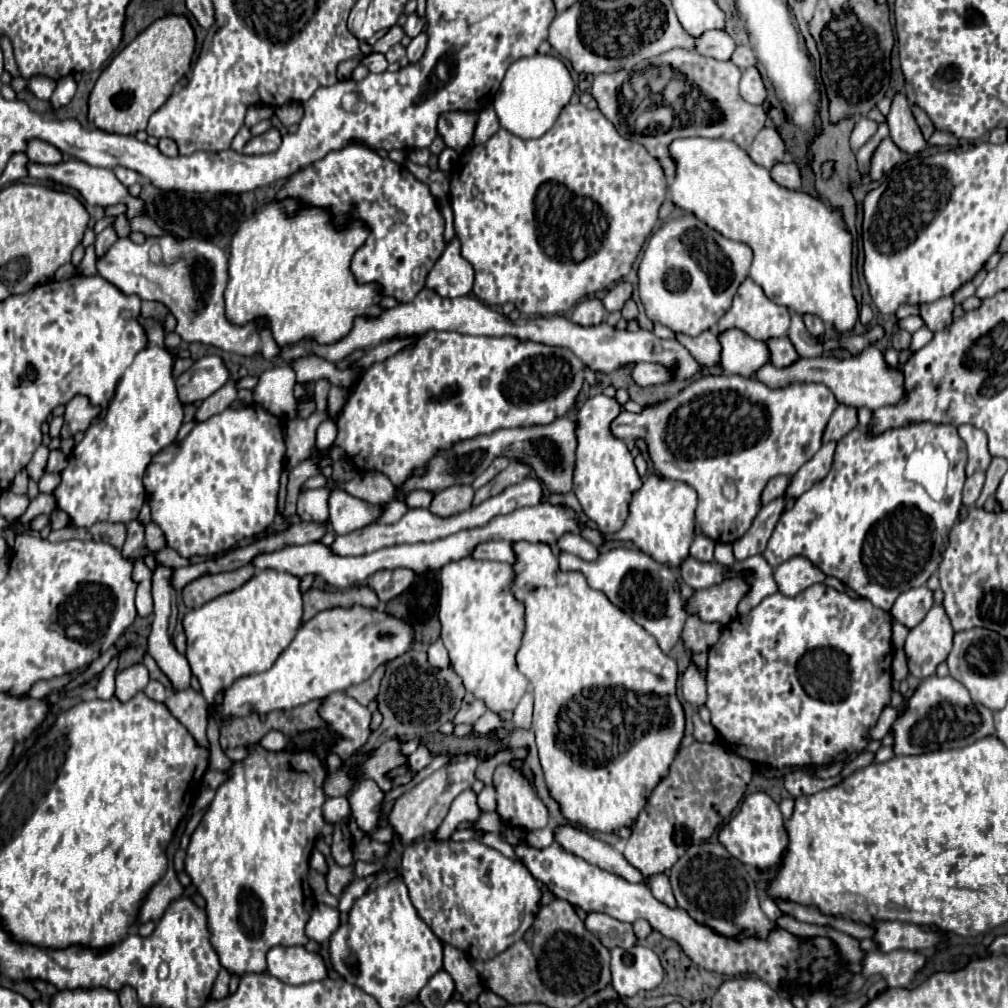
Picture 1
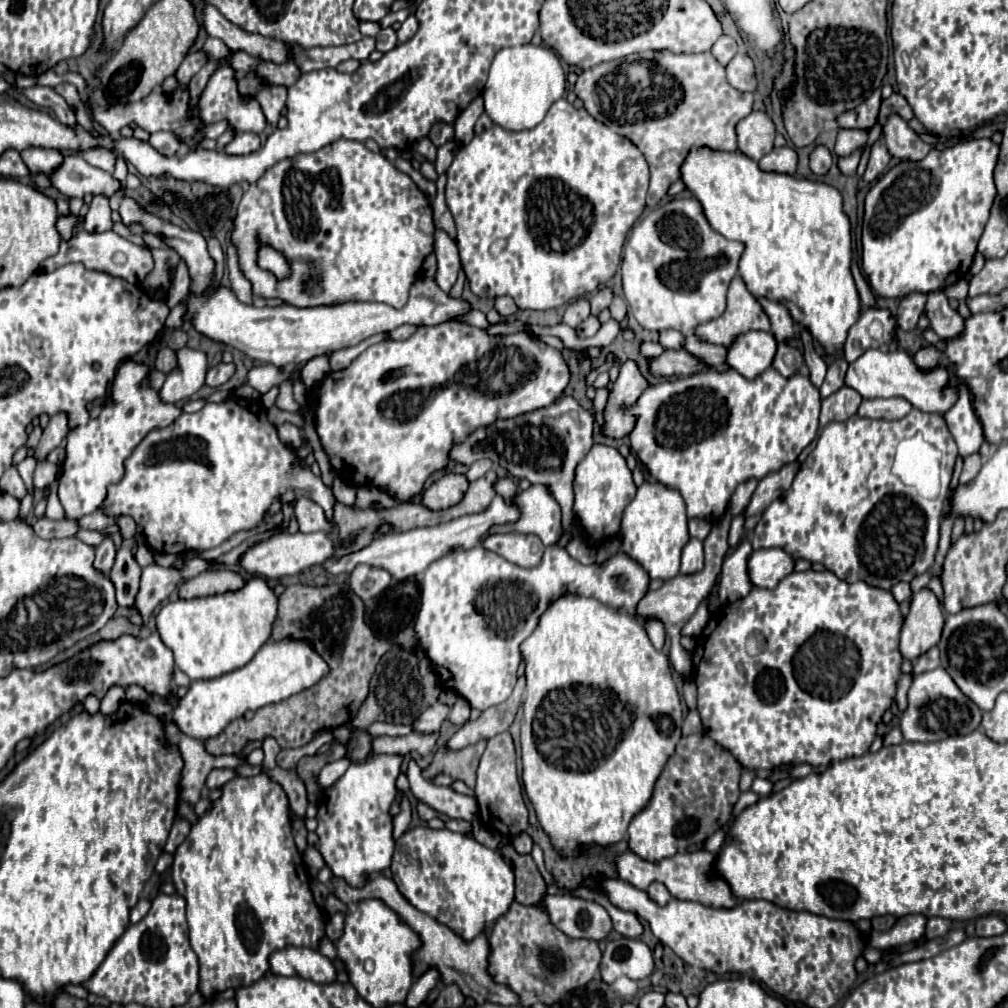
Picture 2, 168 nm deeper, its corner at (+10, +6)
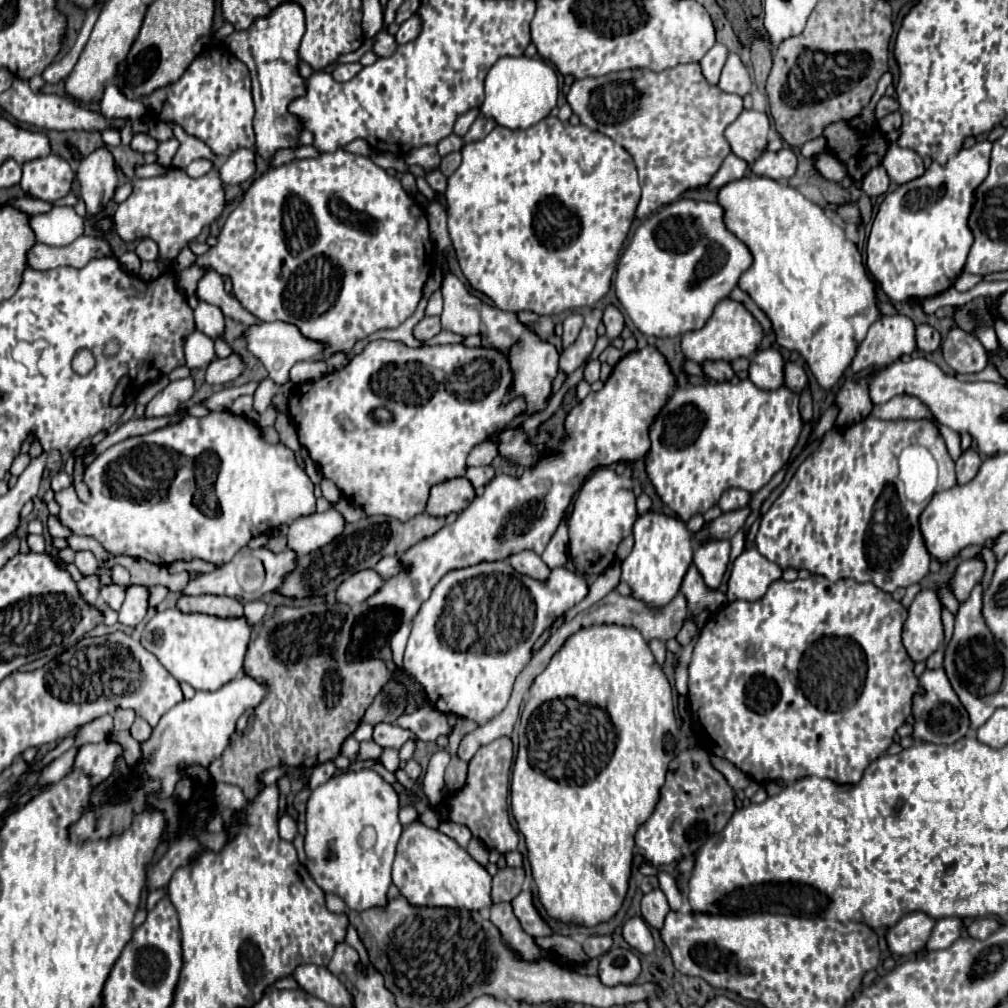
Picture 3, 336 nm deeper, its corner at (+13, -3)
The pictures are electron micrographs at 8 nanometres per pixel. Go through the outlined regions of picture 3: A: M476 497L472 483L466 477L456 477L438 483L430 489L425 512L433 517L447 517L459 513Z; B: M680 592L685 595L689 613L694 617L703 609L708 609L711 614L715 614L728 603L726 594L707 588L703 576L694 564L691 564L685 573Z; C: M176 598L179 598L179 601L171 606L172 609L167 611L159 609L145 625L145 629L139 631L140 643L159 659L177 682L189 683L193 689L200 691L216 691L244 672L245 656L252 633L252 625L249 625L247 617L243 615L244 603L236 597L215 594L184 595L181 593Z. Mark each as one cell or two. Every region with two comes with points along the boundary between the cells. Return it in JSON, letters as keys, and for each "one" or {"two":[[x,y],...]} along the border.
{"A":"one","B":"one","C":{"two":[[173,606],[182,612],[203,612],[223,617],[242,615]]}}

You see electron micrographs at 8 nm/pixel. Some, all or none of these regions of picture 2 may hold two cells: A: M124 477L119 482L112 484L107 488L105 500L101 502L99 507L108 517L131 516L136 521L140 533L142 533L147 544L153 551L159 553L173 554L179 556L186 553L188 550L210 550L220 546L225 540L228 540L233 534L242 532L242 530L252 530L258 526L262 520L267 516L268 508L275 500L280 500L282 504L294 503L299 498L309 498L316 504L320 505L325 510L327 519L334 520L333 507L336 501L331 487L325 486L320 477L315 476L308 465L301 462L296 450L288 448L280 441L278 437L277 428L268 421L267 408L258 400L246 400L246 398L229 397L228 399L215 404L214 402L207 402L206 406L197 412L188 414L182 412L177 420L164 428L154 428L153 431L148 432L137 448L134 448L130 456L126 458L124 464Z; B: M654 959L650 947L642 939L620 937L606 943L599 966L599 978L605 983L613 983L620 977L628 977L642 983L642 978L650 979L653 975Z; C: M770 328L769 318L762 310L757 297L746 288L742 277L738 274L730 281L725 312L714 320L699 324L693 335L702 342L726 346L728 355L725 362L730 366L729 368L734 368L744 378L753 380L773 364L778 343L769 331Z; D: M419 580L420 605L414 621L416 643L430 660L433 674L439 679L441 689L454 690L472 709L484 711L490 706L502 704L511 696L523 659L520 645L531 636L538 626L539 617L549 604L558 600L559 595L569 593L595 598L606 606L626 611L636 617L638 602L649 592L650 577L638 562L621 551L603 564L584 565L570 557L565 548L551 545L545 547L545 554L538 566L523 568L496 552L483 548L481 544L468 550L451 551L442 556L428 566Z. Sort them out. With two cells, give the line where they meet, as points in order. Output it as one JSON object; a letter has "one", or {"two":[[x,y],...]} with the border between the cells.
{"A":"one","B":"one","C":{"two":[[768,331],[747,331],[739,335],[727,347]]},"D":"one"}

